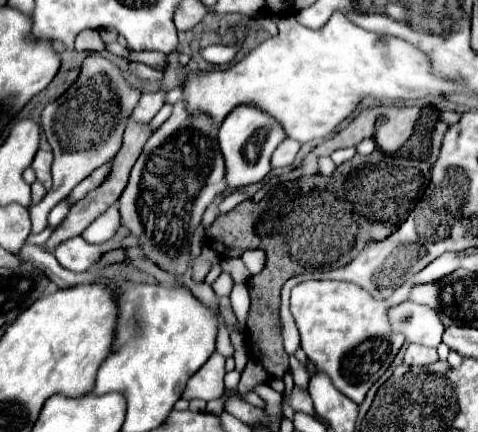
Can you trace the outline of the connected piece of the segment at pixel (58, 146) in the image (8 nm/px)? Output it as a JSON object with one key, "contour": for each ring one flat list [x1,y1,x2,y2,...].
{"contour":[[91,54,85,58,75,84,61,98,45,106,41,114,41,124,55,156,51,166,53,186,39,204,33,204,29,208,33,222,31,234,43,232,47,228,47,216,51,208,67,198,69,192,93,170,107,164,119,152,123,130,127,126,131,110,139,102,139,96,141,92,125,82,117,66,113,66,107,58]]}

